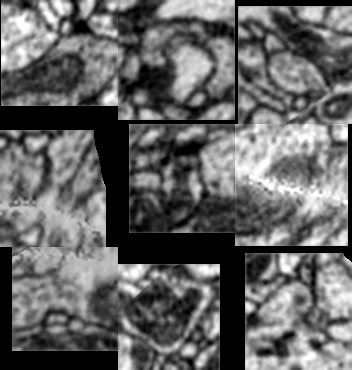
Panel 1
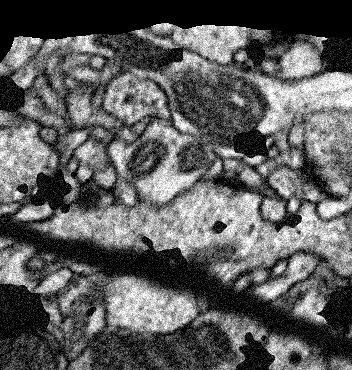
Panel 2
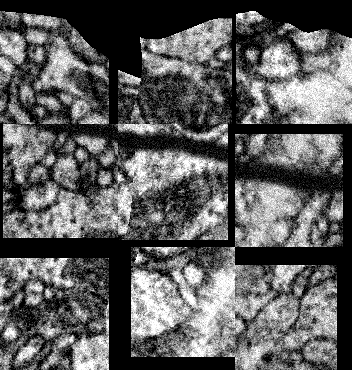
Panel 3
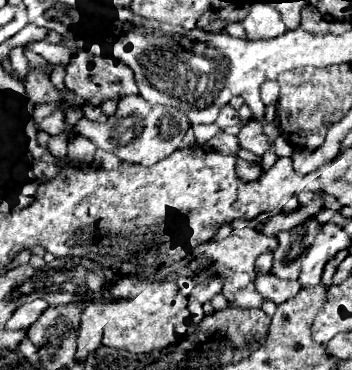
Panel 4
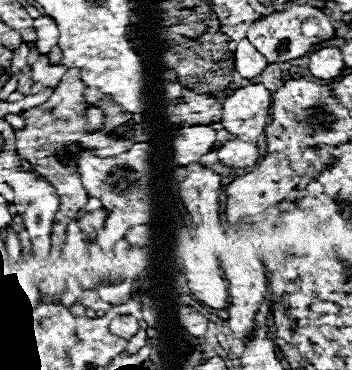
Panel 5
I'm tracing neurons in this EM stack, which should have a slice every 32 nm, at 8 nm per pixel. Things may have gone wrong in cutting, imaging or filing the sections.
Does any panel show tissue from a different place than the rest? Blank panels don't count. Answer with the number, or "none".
5

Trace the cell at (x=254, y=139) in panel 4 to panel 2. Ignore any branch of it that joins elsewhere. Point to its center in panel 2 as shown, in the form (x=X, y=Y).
(x=285, y=181)

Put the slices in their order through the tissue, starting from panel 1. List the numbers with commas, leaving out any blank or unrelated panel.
1, 3, 2, 4

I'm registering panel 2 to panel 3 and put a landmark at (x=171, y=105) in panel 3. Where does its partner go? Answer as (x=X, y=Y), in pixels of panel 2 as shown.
(x=194, y=101)

